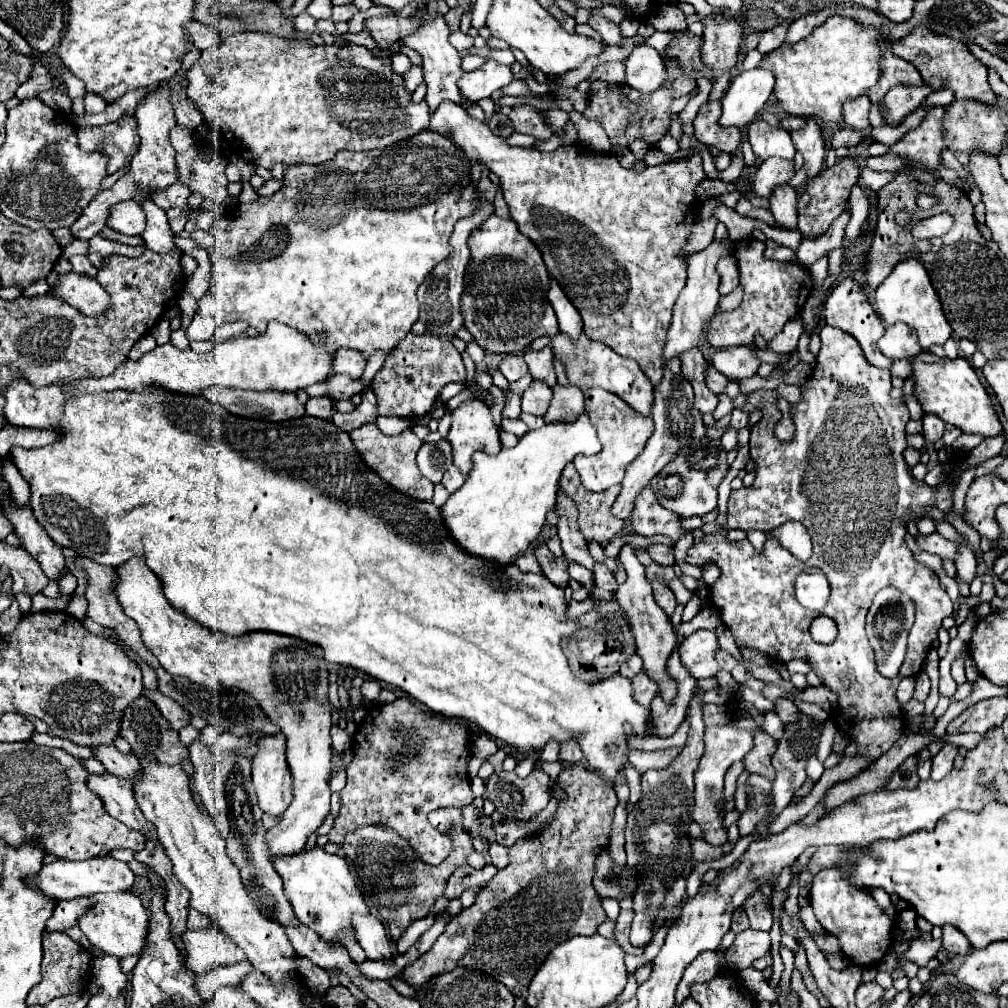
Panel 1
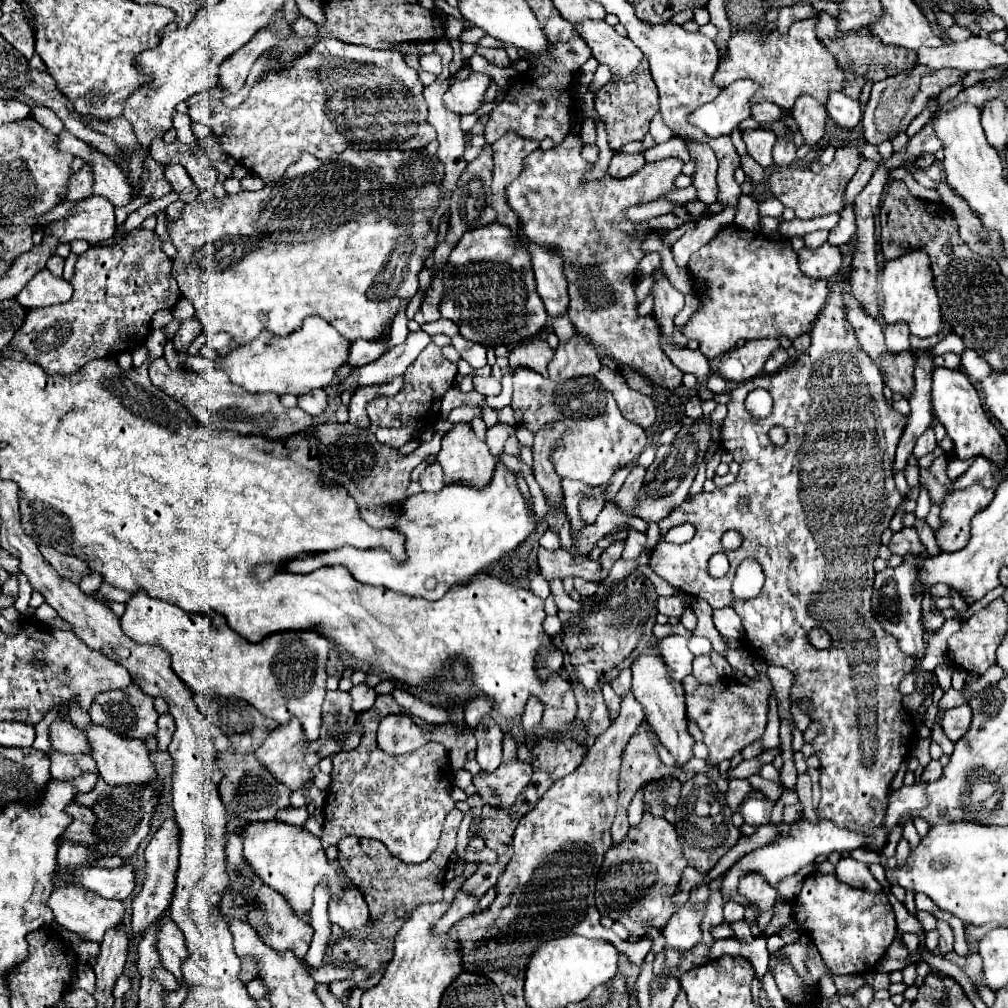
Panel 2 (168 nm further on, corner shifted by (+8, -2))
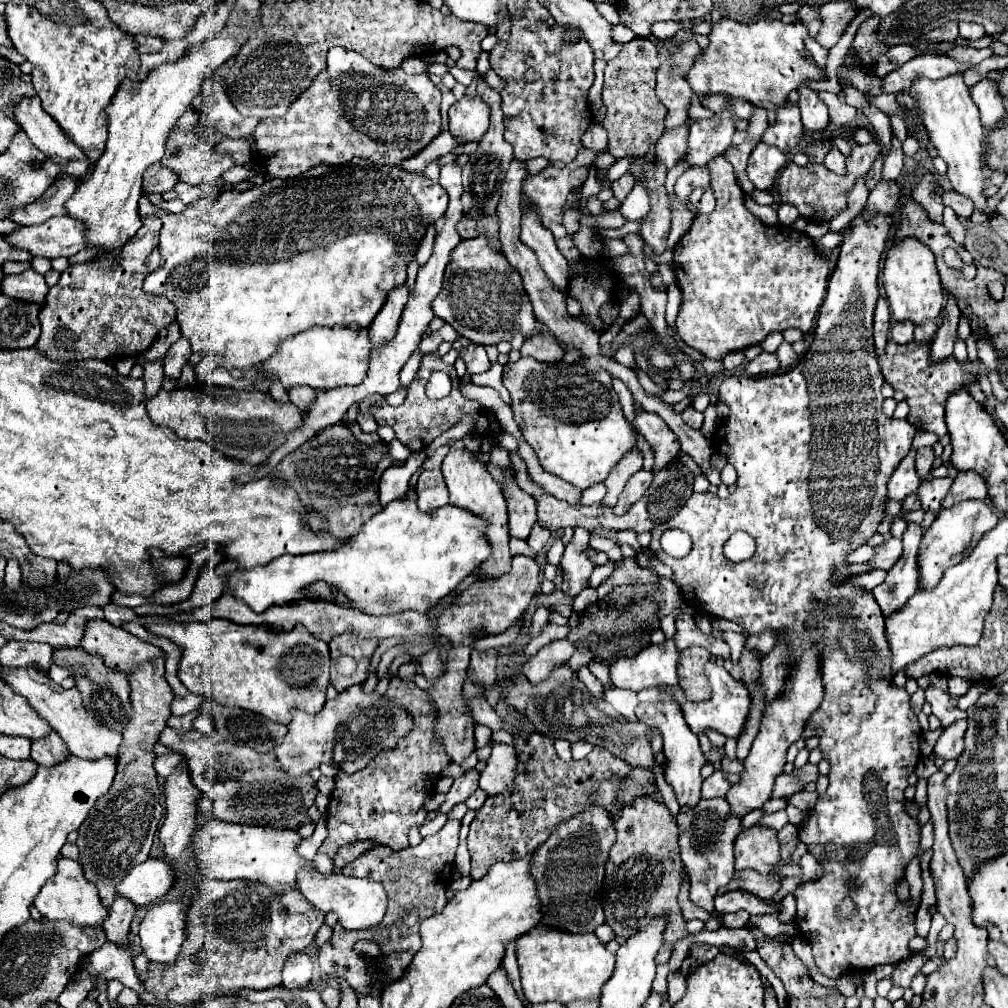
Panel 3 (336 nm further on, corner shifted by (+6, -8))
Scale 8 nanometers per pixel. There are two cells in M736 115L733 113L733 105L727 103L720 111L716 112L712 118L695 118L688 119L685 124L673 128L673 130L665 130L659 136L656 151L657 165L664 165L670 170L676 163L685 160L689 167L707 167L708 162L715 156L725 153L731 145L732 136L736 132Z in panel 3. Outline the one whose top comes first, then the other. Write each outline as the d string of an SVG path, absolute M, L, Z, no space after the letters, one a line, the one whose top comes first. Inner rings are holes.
M727 103L712 118L695 118L689 127L688 150L683 160L689 167L707 167L715 156L725 153L736 132L733 105Z
M688 119L685 124L673 128L673 130L665 130L659 136L656 151L657 165L664 165L667 170L670 170L676 163L683 160L685 153L688 150L689 142L689 127L691 119Z

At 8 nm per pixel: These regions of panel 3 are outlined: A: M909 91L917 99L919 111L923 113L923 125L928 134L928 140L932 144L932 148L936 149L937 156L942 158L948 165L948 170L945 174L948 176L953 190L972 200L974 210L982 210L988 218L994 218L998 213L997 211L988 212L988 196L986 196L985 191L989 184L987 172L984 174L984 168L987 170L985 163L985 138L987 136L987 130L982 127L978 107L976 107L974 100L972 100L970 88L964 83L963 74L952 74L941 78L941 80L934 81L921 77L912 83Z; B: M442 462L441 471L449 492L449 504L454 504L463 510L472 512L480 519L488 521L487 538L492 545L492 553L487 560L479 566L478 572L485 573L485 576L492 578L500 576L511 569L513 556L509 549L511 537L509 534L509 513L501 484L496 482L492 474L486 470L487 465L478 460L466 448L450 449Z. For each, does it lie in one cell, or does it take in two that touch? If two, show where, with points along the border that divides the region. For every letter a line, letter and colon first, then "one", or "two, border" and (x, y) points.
A: one
B: one

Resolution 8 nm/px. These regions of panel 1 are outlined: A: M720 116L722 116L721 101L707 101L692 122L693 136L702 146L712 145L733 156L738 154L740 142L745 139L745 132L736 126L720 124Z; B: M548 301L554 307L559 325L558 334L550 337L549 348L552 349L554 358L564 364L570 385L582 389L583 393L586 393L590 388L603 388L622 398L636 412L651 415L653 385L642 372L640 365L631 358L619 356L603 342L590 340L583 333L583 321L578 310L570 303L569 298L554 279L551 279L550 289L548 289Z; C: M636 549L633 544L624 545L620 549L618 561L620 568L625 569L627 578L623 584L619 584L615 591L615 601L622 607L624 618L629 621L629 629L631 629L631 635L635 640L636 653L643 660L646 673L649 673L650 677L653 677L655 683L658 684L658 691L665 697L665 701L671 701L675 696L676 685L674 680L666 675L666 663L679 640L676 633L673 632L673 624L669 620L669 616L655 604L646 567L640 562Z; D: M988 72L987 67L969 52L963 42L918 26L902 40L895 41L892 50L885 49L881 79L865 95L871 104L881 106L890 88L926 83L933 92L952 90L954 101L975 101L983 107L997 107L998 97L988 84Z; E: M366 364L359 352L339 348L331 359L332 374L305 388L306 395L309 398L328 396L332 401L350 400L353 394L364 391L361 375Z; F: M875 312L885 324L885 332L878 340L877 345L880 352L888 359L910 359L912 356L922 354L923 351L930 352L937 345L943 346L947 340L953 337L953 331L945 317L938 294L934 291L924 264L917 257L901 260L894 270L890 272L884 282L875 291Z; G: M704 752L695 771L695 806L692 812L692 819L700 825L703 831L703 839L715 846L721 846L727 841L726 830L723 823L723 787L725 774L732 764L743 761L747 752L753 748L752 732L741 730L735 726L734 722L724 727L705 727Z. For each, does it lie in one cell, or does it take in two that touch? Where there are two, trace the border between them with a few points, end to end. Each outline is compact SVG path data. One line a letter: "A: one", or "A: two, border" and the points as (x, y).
A: one
B: two, border (559, 331), (564, 333), (573, 343), (583, 333)
C: one
D: two, border (890, 51), (909, 61), (916, 68), (923, 82)
E: two, border (332, 373), (346, 374), (354, 379), (360, 378)
F: two, border (886, 326), (897, 322), (907, 324), (914, 331), (918, 346), (922, 351)
G: one

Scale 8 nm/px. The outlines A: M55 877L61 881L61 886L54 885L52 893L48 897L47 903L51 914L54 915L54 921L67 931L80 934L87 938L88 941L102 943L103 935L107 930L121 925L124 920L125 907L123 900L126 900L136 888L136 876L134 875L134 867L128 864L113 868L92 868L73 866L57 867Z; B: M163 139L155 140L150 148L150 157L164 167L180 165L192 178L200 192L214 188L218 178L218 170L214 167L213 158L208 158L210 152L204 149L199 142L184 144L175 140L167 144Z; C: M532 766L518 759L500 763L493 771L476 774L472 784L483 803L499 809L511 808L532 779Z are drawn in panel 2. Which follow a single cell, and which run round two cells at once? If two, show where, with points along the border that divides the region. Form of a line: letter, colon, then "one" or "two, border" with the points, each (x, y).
A: two, border (75, 868), (72, 874), (80, 884), (103, 897), (121, 901)
B: one
C: one

